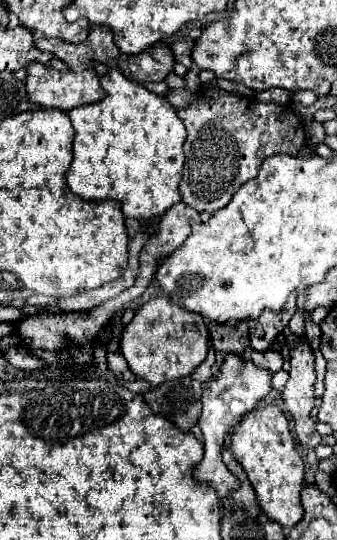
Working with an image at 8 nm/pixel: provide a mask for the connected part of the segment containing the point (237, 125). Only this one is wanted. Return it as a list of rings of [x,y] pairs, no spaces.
[[[216,81],[198,91],[192,103],[178,111],[178,117],[184,121],[188,133],[184,141],[186,161],[180,195],[182,201],[196,211],[216,213],[228,205],[240,185],[258,175],[266,157],[276,153],[296,157],[306,145],[304,123],[294,115],[294,111],[276,103],[238,97],[220,89]]]

